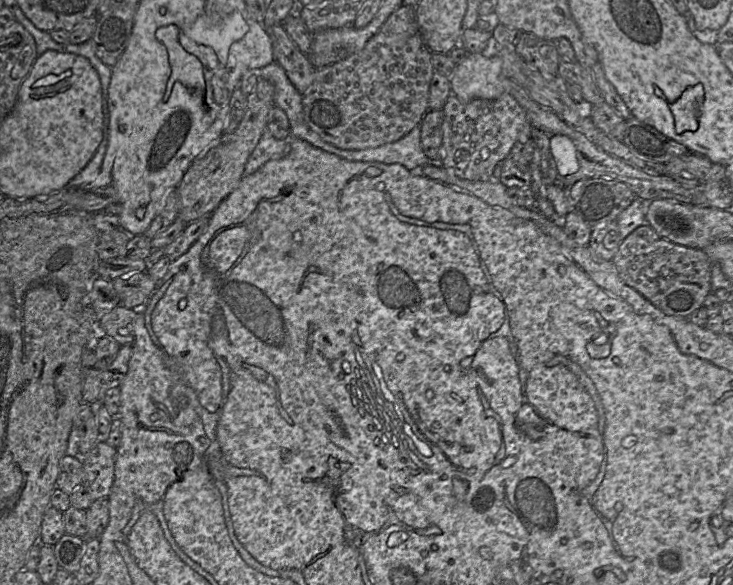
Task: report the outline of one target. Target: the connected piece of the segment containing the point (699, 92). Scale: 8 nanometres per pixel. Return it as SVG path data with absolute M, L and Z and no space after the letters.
M701 83L689 86L682 95L669 104L674 116L676 133L695 131L698 128L700 107L704 100L704 87Z

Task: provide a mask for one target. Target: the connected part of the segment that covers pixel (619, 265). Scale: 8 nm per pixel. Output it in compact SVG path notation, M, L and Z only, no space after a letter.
M648 223L636 228L622 241L612 262L620 278L628 286L637 290L655 307L670 316L689 316L702 307L705 298L712 292L712 260L708 254L703 249L679 245L661 237Z

